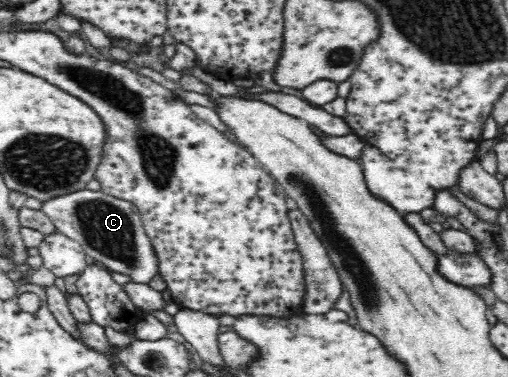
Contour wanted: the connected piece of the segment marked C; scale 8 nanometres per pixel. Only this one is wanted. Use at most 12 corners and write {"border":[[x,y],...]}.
{"border":[[101,190],[46,201],[95,263],[149,283],[159,258],[137,206]]}

